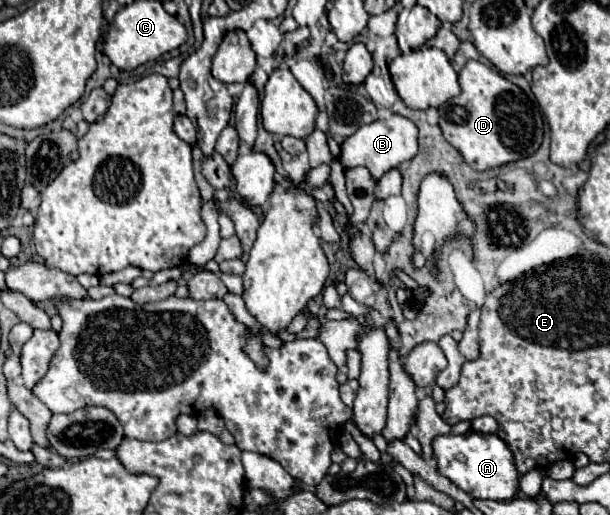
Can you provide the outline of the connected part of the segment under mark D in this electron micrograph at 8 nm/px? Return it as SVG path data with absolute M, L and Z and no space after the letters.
M470 60L462 72L458 74L458 82L460 82L460 96L444 102L438 110L440 110L440 130L444 134L444 138L464 156L464 160L468 162L470 168L474 170L490 170L490 168L498 168L502 164L514 162L514 160L522 160L532 156L542 142L542 114L538 110L538 106L512 82L508 82L502 74L494 72L492 68Z

